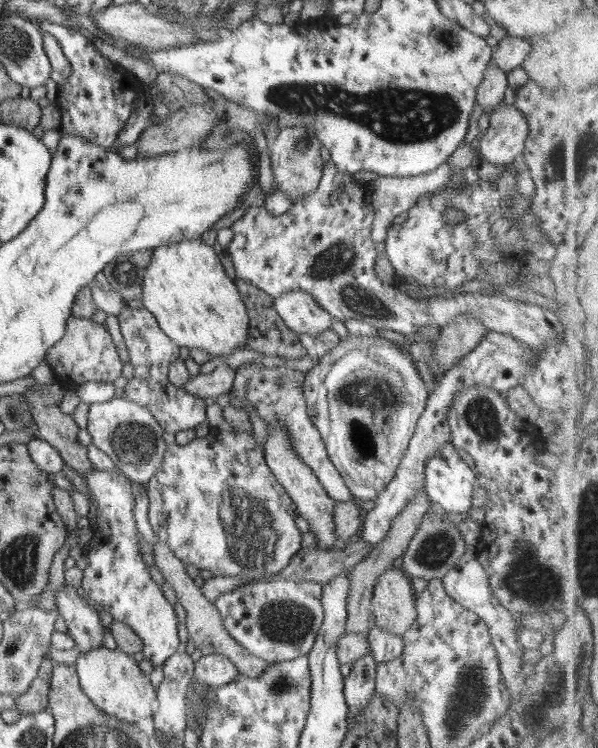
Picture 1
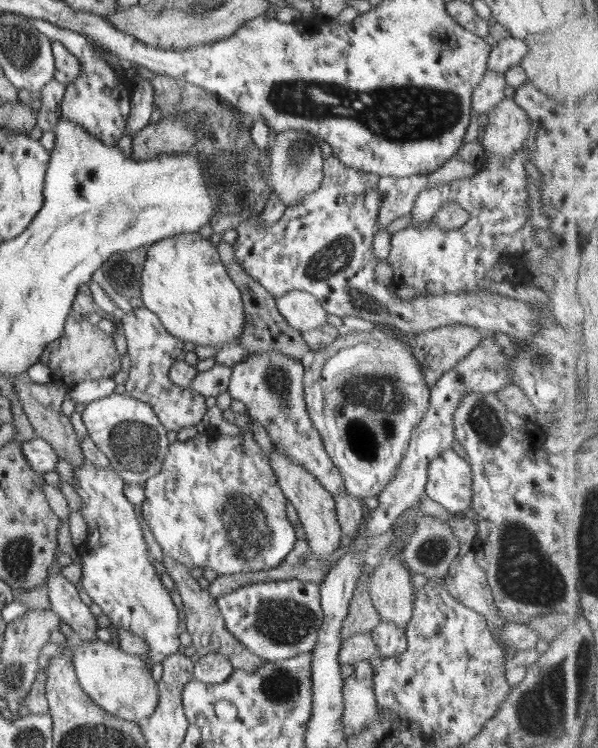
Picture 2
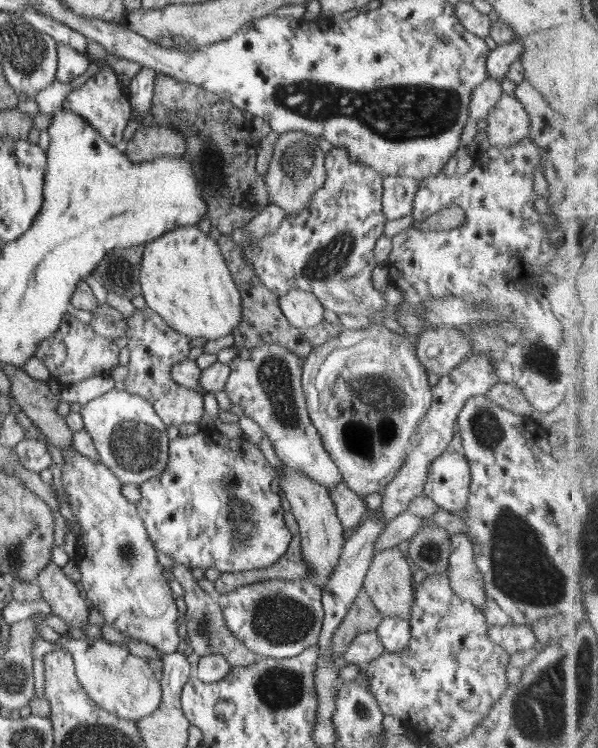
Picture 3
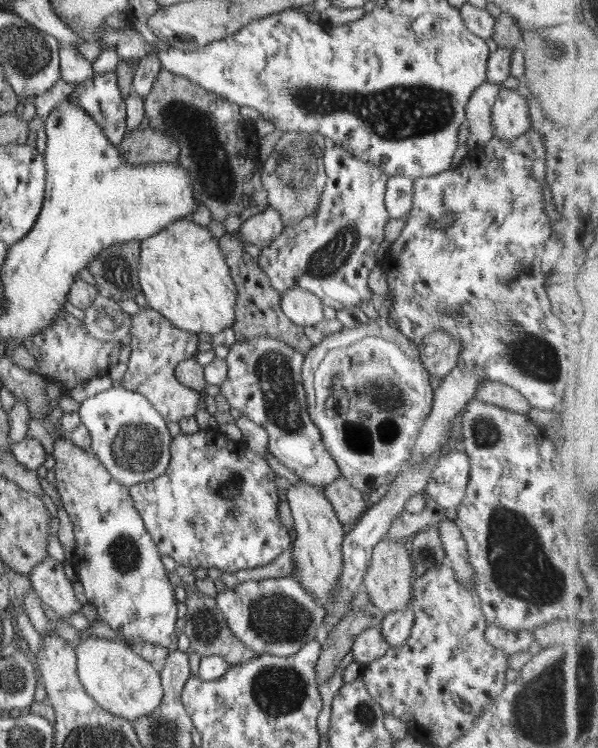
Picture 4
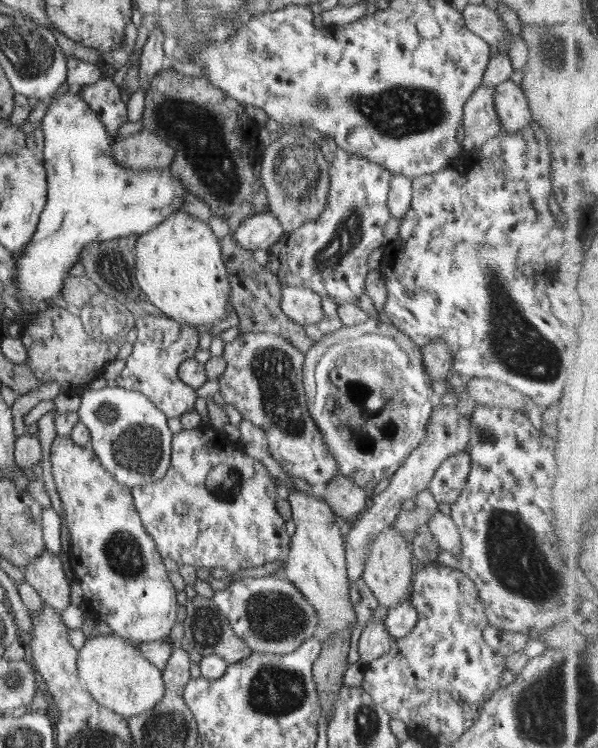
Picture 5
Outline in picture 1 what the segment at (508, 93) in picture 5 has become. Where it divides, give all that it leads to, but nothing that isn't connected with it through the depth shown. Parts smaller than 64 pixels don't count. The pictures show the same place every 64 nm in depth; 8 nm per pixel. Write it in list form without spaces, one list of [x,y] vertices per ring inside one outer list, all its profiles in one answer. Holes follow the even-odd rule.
[[[501,105],[490,114],[489,127],[479,140],[480,157],[484,162],[506,166],[518,161],[525,149],[529,124],[515,105]]]

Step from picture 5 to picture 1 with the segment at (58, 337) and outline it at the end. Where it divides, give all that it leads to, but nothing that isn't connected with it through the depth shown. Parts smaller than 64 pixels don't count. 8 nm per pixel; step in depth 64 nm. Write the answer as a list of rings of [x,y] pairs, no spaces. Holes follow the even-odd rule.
[[[68,318],[64,336],[48,349],[45,363],[50,365],[58,380],[66,388],[78,388],[85,382],[113,382],[122,376],[124,362],[118,357],[118,351],[107,328],[91,320]]]

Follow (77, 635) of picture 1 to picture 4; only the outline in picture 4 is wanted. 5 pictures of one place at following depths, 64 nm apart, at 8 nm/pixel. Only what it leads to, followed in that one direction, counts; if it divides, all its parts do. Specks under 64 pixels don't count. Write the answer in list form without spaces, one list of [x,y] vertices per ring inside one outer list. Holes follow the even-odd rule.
[[[48,556],[34,566],[28,577],[49,614],[61,618],[79,612],[81,604],[74,595],[73,581],[65,575],[63,563]]]

